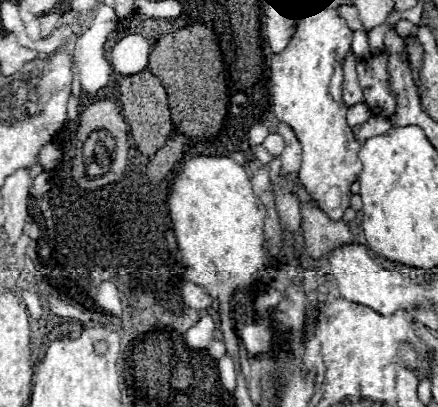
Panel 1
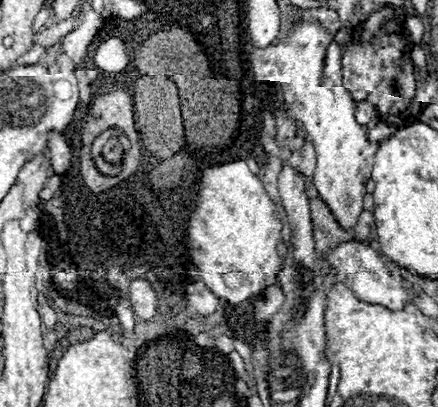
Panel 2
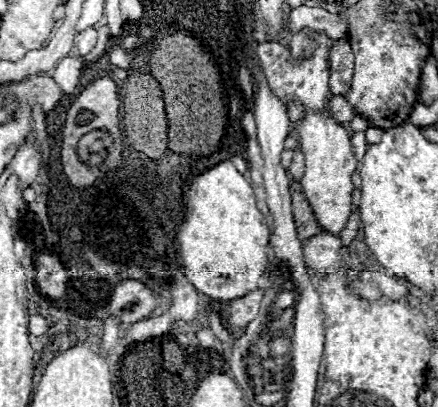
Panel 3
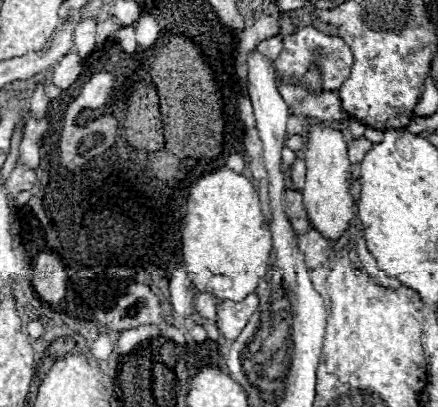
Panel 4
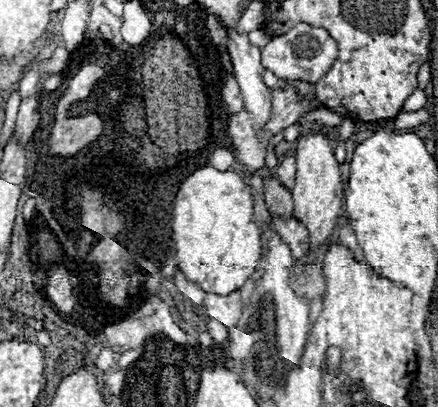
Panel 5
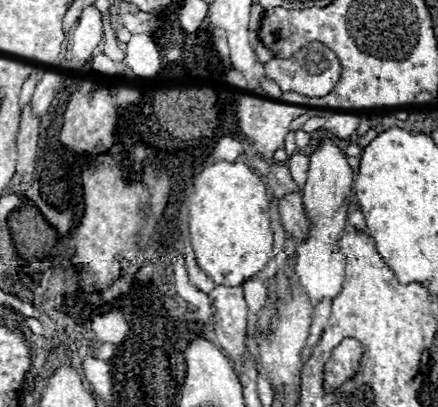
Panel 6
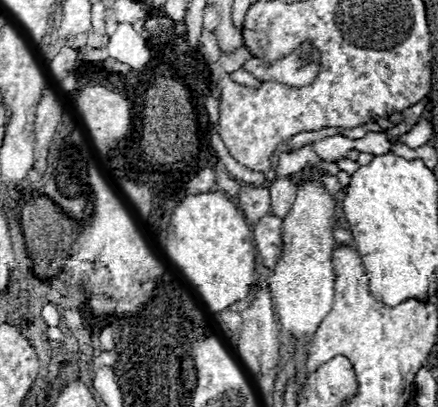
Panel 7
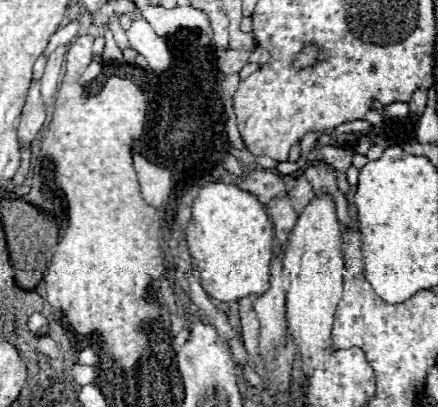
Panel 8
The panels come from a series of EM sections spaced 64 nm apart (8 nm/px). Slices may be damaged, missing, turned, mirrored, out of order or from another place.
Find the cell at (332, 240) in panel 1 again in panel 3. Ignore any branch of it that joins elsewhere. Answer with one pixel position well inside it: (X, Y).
(307, 224)

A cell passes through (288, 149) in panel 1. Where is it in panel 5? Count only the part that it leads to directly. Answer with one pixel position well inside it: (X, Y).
(287, 171)

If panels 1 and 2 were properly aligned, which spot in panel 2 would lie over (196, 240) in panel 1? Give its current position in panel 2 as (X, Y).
(209, 241)

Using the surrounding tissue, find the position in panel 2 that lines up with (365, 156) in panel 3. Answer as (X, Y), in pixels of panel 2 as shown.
(378, 157)

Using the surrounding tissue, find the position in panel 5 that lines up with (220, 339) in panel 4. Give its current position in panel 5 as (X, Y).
(231, 345)

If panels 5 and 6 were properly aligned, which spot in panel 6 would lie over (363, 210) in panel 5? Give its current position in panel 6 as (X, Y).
(375, 200)

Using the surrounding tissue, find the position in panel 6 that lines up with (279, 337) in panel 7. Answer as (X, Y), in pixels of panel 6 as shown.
(297, 312)

